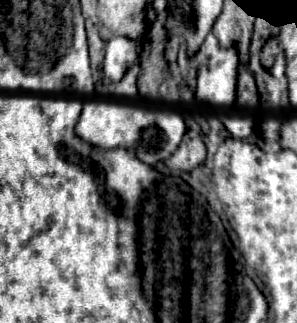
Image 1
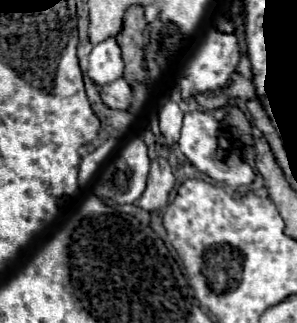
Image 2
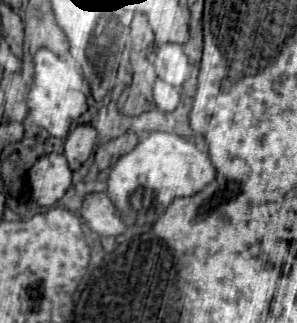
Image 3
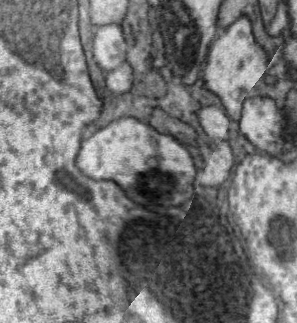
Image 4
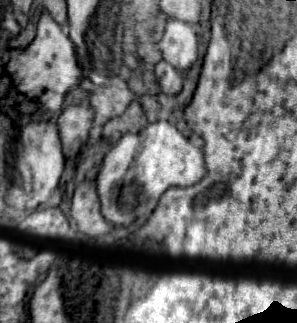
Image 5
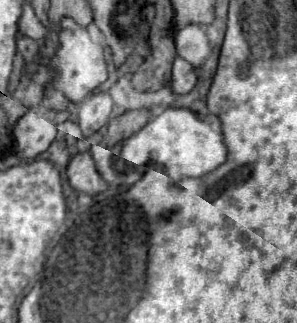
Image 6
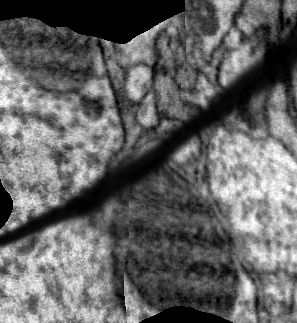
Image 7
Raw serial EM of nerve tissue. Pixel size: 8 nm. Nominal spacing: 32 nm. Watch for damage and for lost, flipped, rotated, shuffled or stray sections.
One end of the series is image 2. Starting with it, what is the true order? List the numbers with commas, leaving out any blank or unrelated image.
2, 5, 4, 3, 6, 7, 1

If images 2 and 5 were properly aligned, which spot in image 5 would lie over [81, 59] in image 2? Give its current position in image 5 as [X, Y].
[205, 39]

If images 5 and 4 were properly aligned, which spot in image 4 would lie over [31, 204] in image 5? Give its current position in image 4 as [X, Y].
[276, 149]

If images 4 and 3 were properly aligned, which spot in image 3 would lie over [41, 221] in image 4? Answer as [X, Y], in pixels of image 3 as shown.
[257, 229]

